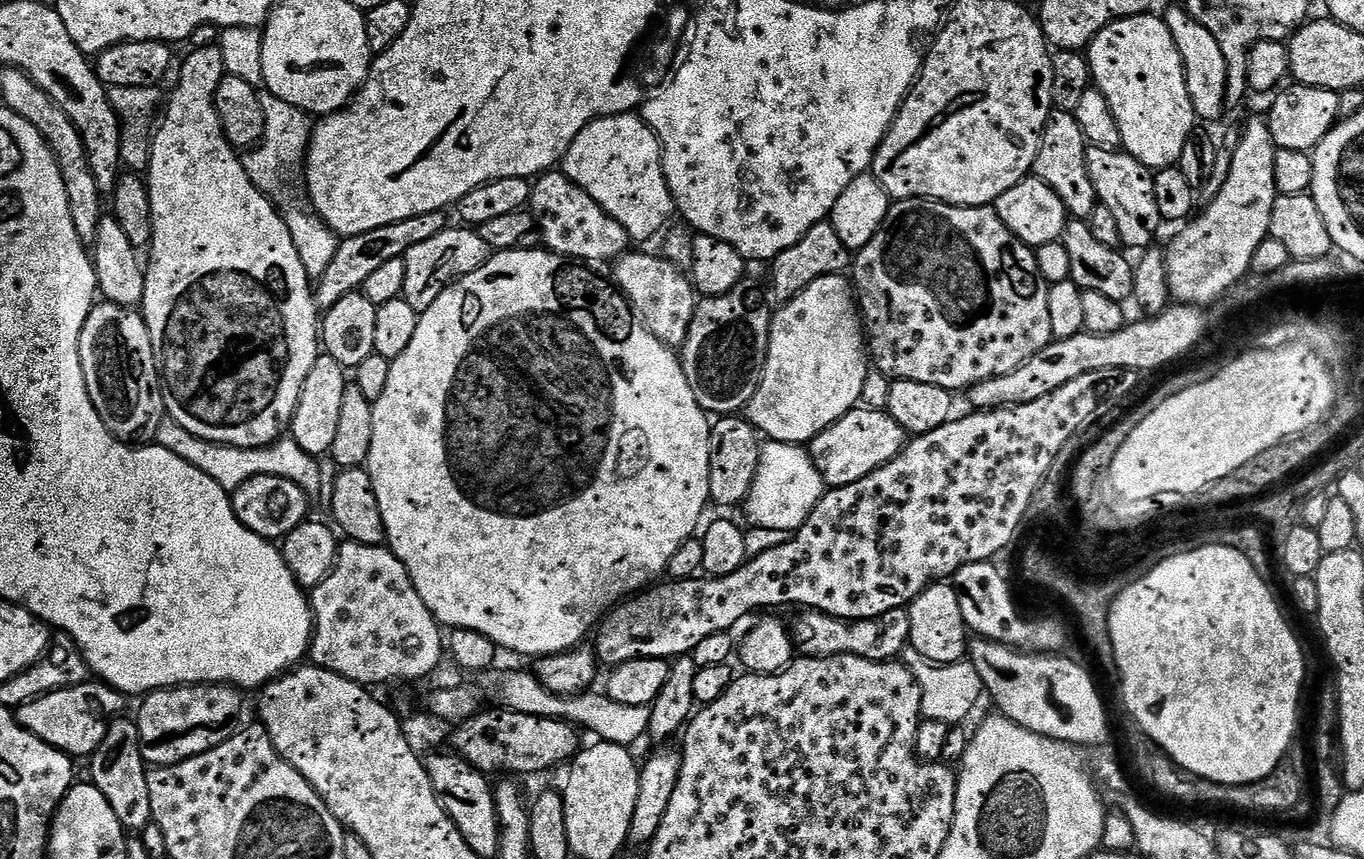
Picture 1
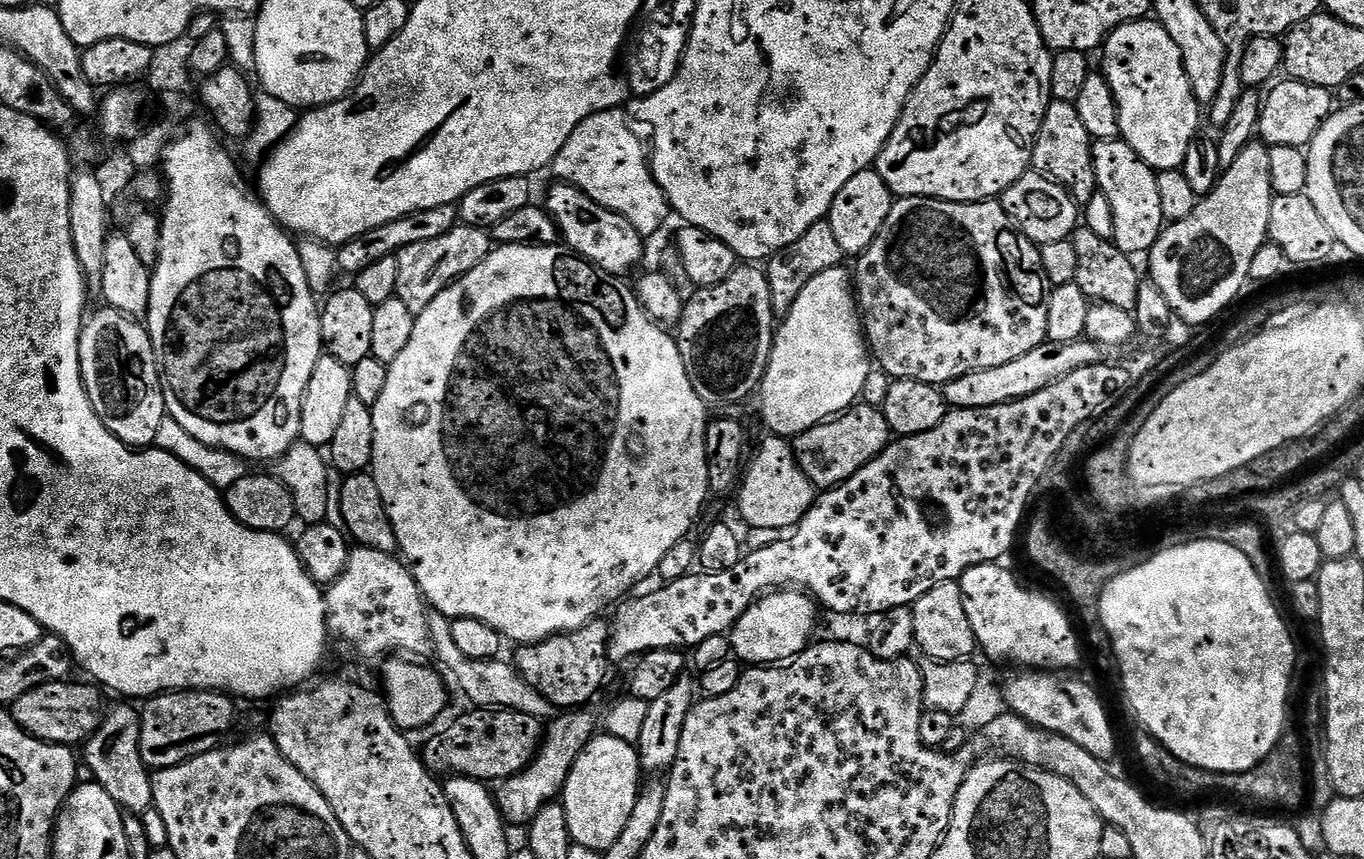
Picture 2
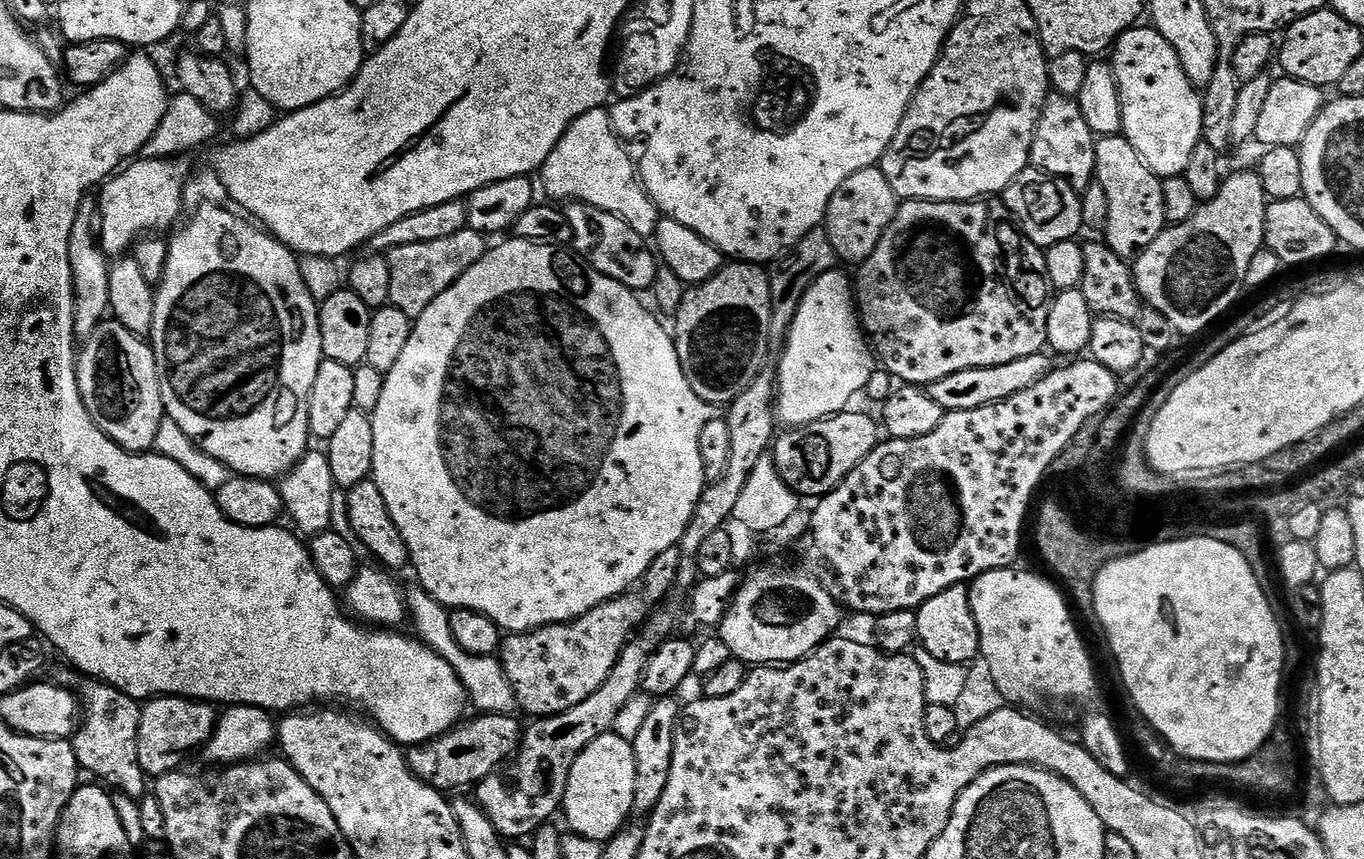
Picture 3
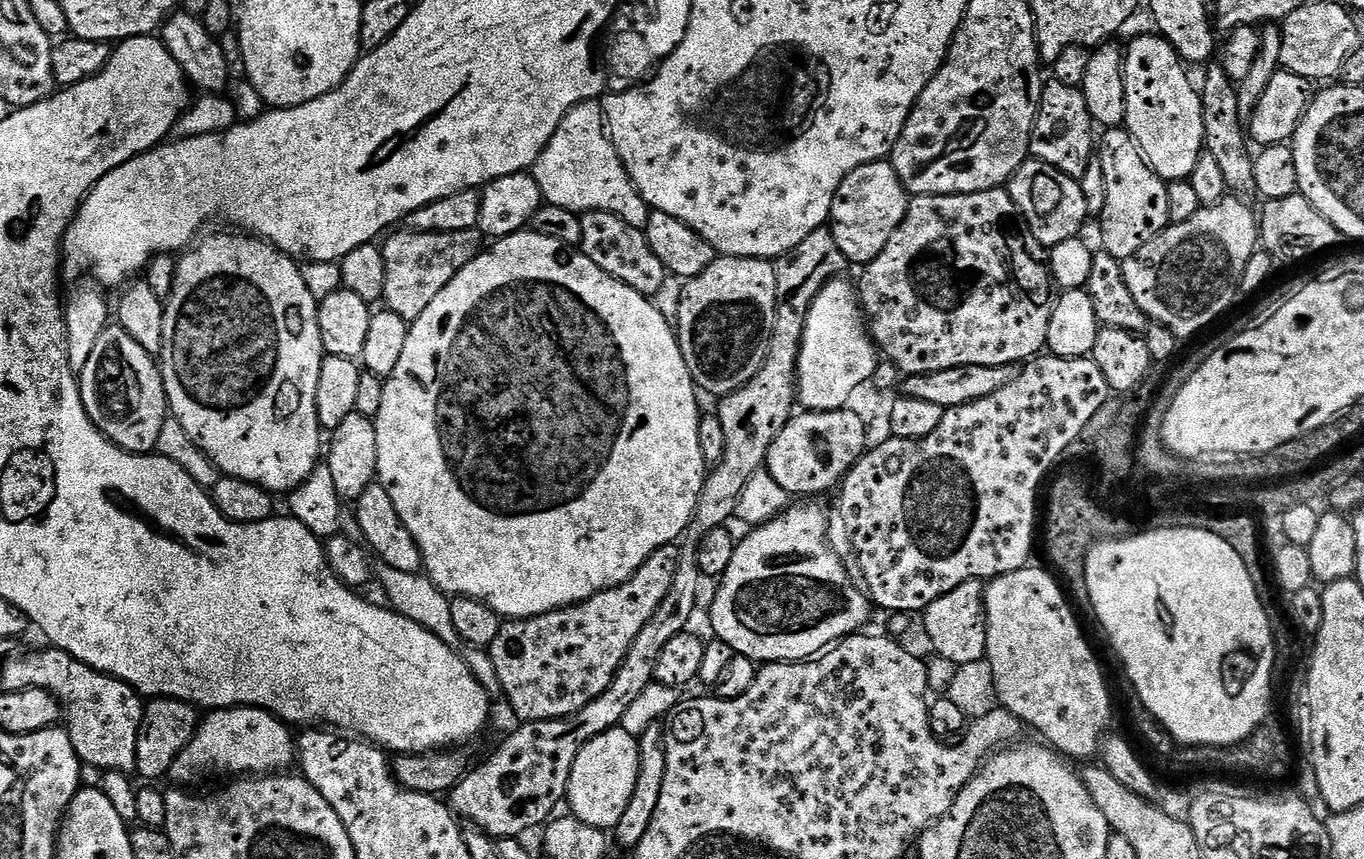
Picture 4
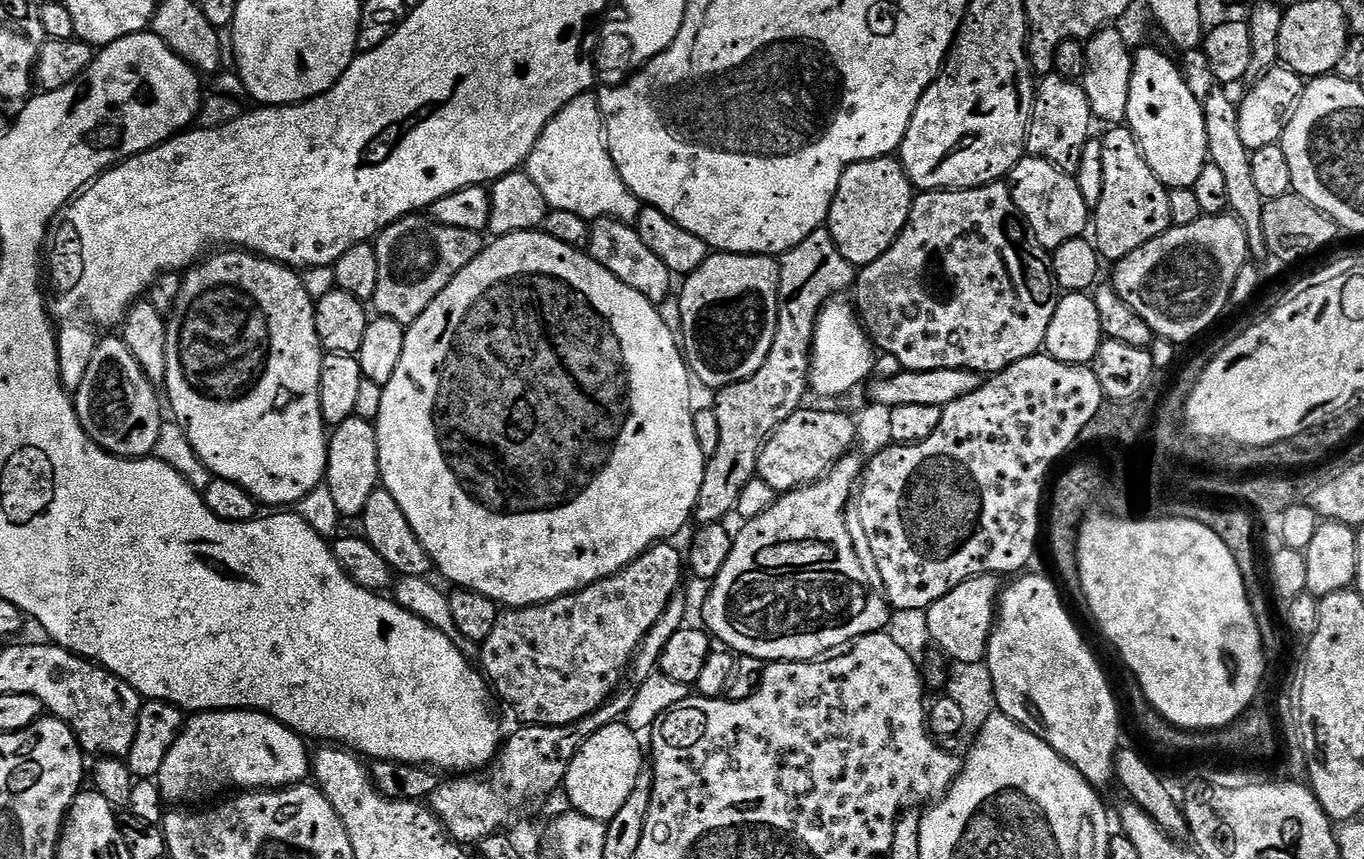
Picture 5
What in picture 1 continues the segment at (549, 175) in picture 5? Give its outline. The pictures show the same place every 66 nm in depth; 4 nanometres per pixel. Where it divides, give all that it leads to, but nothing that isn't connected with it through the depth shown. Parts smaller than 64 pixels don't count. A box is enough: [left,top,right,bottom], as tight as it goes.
[562,115,674,241]

